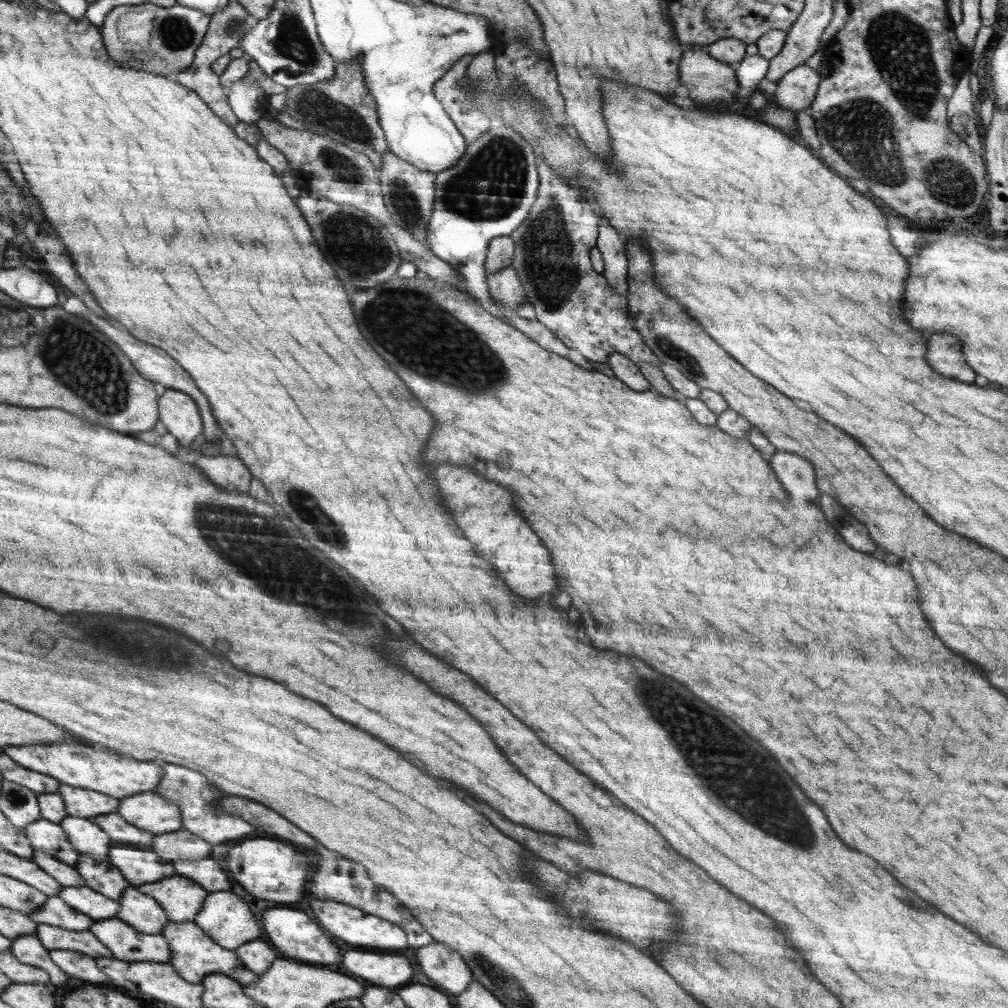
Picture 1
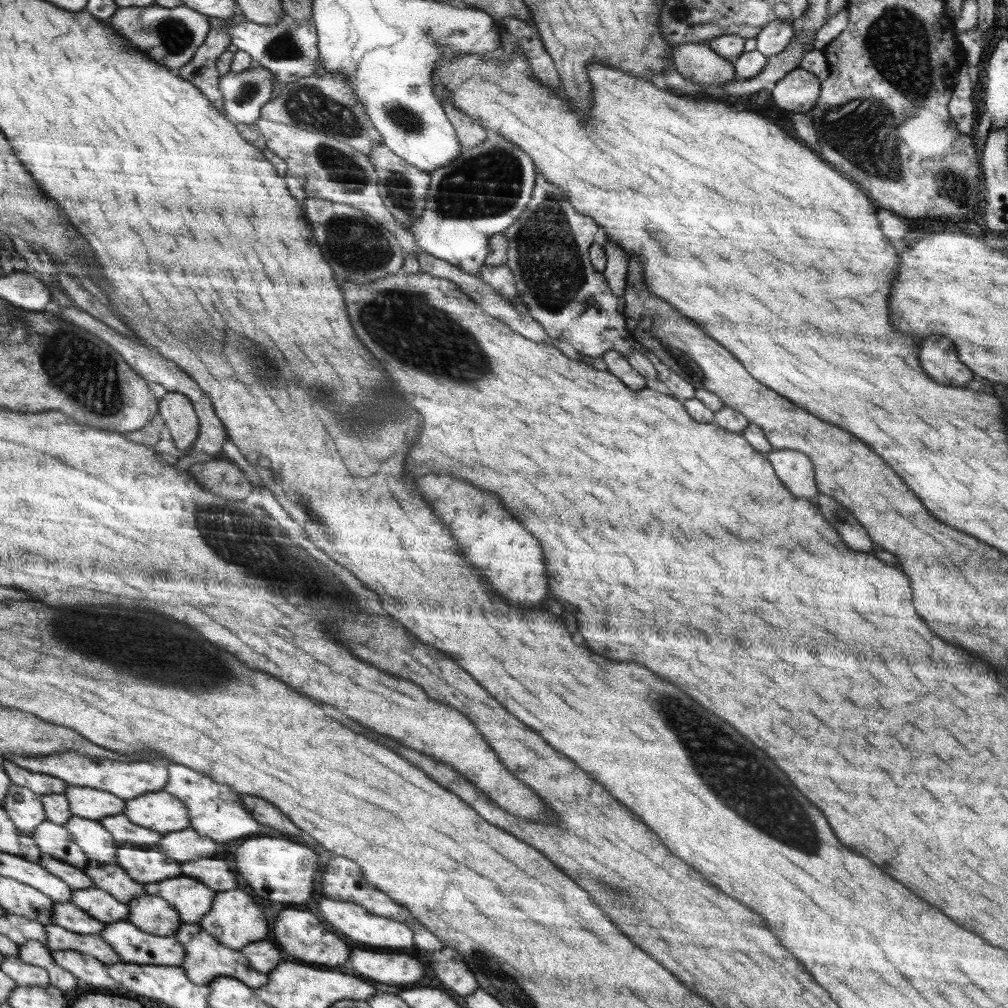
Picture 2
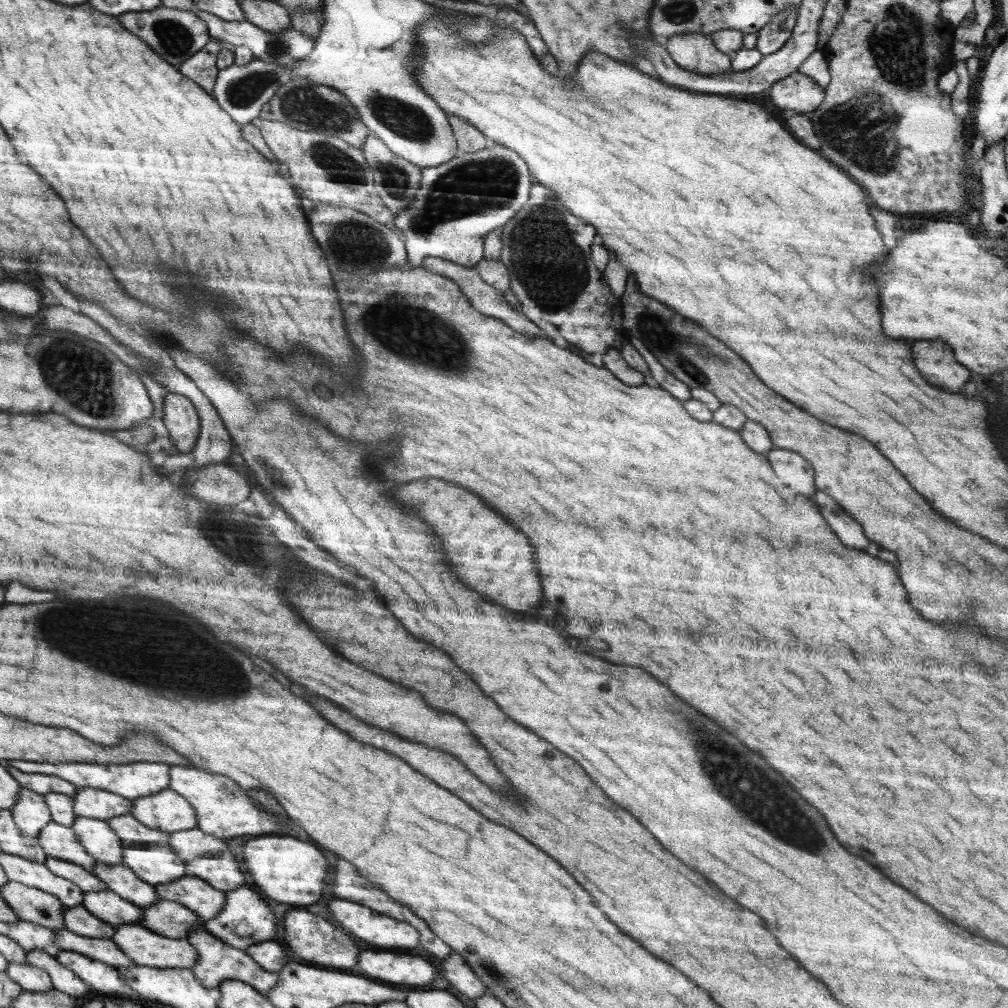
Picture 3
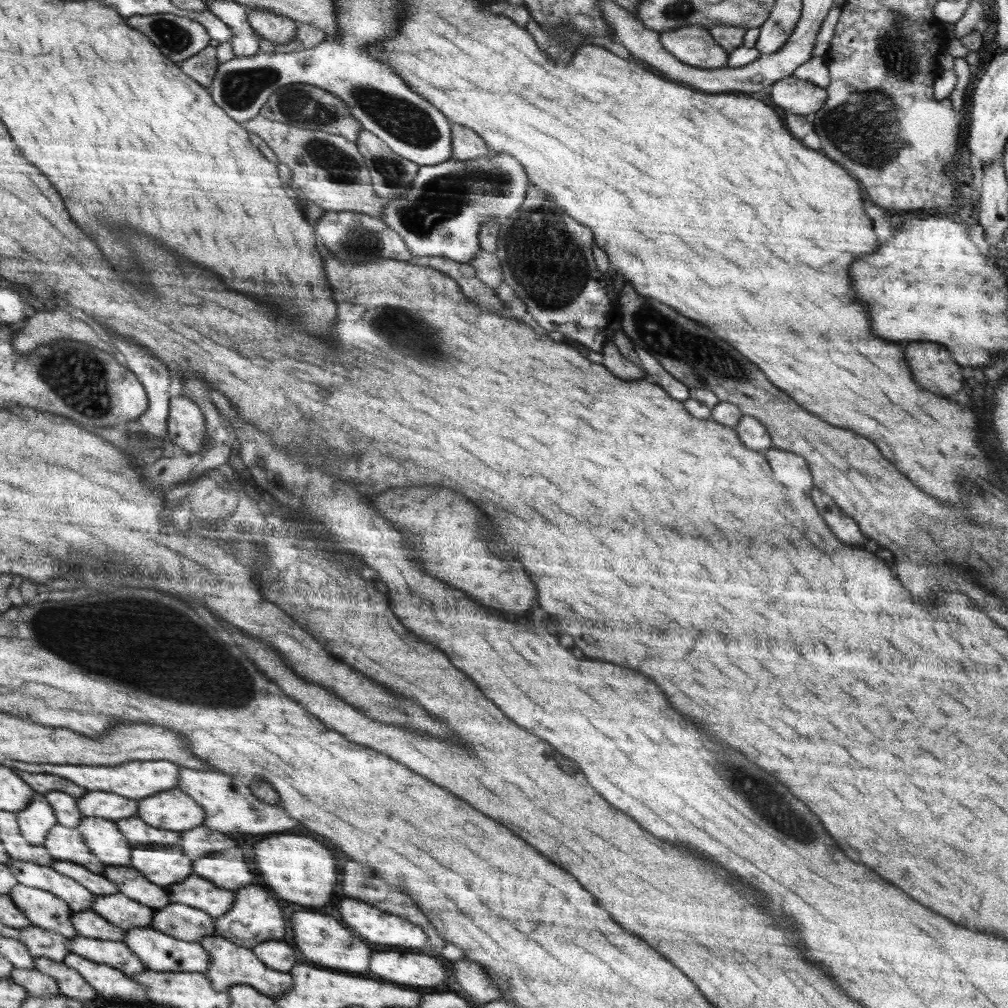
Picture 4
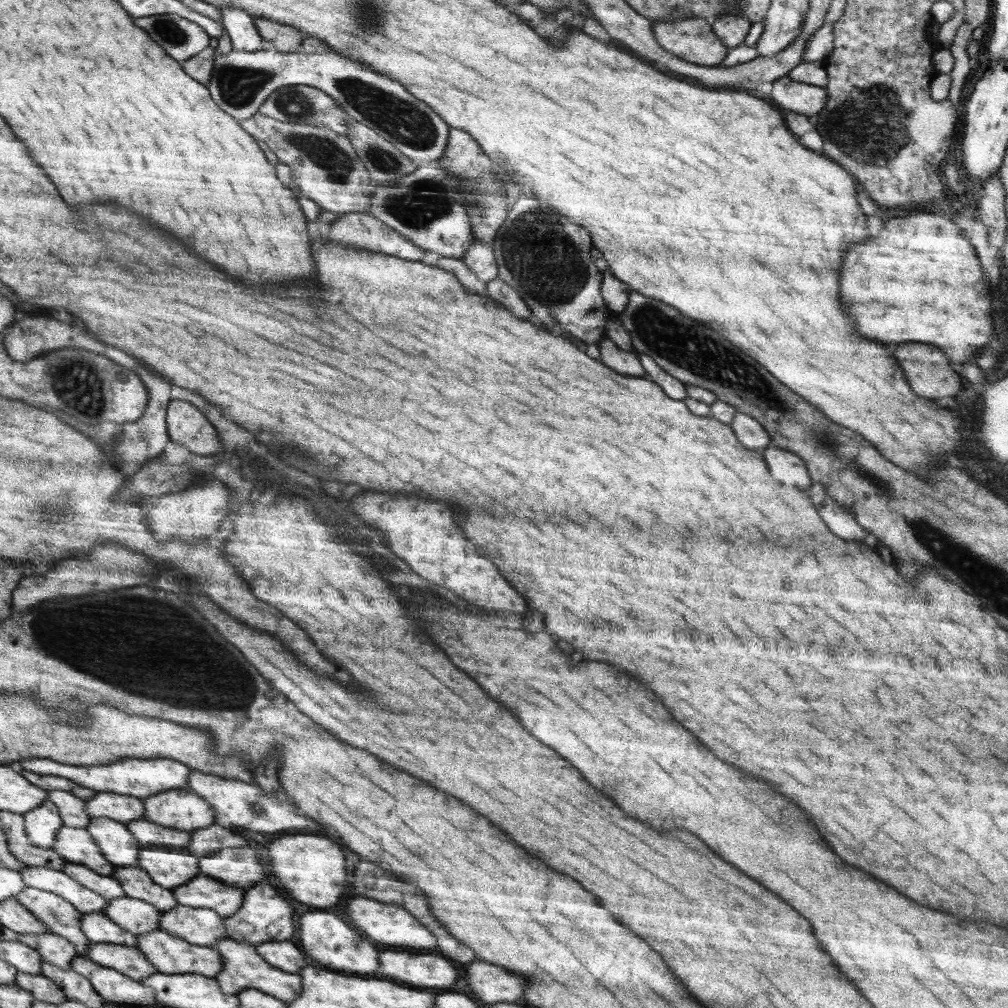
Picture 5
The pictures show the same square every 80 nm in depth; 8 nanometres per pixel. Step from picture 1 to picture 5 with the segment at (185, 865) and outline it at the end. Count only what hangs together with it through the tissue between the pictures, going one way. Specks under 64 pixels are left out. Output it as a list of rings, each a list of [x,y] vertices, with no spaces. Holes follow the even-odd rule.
[[[224,848],[200,860],[200,874],[238,888],[249,888],[269,878],[268,870],[258,862],[252,848]]]

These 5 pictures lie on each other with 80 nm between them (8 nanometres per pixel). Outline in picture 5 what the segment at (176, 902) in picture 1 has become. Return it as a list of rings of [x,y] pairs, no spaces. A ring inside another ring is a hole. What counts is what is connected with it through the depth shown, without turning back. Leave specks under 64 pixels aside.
[[[198,874],[183,886],[171,888],[179,905],[191,908],[210,908],[226,918],[243,908],[247,900],[246,887],[226,885],[214,877]]]

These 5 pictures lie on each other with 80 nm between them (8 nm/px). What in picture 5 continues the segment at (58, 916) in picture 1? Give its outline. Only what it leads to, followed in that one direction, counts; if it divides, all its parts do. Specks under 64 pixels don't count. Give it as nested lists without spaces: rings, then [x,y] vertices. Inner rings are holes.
[[[83,913],[83,932],[92,943],[112,943],[138,946],[138,935],[128,932],[103,913]]]

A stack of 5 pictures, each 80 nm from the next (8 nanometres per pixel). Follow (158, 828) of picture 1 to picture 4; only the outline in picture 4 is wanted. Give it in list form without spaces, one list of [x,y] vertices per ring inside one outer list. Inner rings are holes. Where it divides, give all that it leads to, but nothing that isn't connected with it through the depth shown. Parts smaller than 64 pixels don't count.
[[[180,788],[139,800],[138,816],[154,828],[182,833],[202,826],[206,812]]]

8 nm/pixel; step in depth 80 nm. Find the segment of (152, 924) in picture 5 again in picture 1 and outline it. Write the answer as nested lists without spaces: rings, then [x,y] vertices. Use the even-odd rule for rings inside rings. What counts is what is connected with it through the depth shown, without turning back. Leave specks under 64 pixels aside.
[[[86,885],[79,887],[63,886],[59,898],[72,906],[72,909],[87,913],[95,921],[100,919],[114,919],[120,912],[121,904],[110,897],[96,892]]]

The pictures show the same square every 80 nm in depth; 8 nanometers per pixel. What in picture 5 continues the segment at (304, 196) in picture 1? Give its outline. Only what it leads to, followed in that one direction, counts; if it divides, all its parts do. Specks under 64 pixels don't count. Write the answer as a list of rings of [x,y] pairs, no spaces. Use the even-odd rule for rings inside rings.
[[[363,212],[344,213],[330,224],[327,240],[352,244],[368,252],[383,252],[404,260],[421,260],[425,248],[408,240],[383,221]]]

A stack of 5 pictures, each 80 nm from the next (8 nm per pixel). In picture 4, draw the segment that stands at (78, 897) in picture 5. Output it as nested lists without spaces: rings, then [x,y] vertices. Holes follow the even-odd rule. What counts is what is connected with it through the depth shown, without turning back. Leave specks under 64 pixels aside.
[[[10,859],[7,867],[14,873],[20,884],[51,892],[64,900],[73,912],[90,910],[95,907],[96,894],[72,877],[56,872],[51,866]]]

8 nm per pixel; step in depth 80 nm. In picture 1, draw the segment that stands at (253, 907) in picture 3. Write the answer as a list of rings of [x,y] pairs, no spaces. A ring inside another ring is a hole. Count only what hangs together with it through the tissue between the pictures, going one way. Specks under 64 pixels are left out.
[[[232,891],[211,893],[193,921],[227,949],[235,950],[244,943],[262,938],[260,924],[254,920],[248,904]]]

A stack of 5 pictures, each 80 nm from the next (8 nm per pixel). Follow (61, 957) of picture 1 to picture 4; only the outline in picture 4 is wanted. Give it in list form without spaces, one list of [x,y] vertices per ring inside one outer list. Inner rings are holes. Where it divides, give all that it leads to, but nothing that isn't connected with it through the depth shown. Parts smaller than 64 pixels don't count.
[[[68,953],[63,963],[73,968],[104,998],[109,1001],[131,1004],[131,1002],[150,1002],[145,986],[126,976],[121,970],[109,964],[92,962],[79,954]]]

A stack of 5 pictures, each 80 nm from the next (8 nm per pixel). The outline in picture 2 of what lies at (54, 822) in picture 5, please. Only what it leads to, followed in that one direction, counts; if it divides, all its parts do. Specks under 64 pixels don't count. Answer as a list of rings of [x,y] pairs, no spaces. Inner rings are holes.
[[[12,783],[1,807],[6,809],[18,831],[27,835],[31,835],[47,819],[42,797],[18,784]]]

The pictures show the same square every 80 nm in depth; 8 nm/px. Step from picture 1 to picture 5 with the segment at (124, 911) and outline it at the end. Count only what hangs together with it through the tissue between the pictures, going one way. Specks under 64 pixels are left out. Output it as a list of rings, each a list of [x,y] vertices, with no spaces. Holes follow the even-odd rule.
[[[182,906],[163,912],[160,928],[192,944],[210,947],[228,938],[224,917],[210,908]]]

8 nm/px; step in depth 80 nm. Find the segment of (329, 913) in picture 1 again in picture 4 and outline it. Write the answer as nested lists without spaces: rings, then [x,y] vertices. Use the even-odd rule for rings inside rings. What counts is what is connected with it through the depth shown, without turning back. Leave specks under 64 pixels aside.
[[[346,898],[338,906],[340,918],[364,940],[386,946],[406,946],[406,950],[427,944],[427,933],[402,916],[384,912],[374,905]]]

